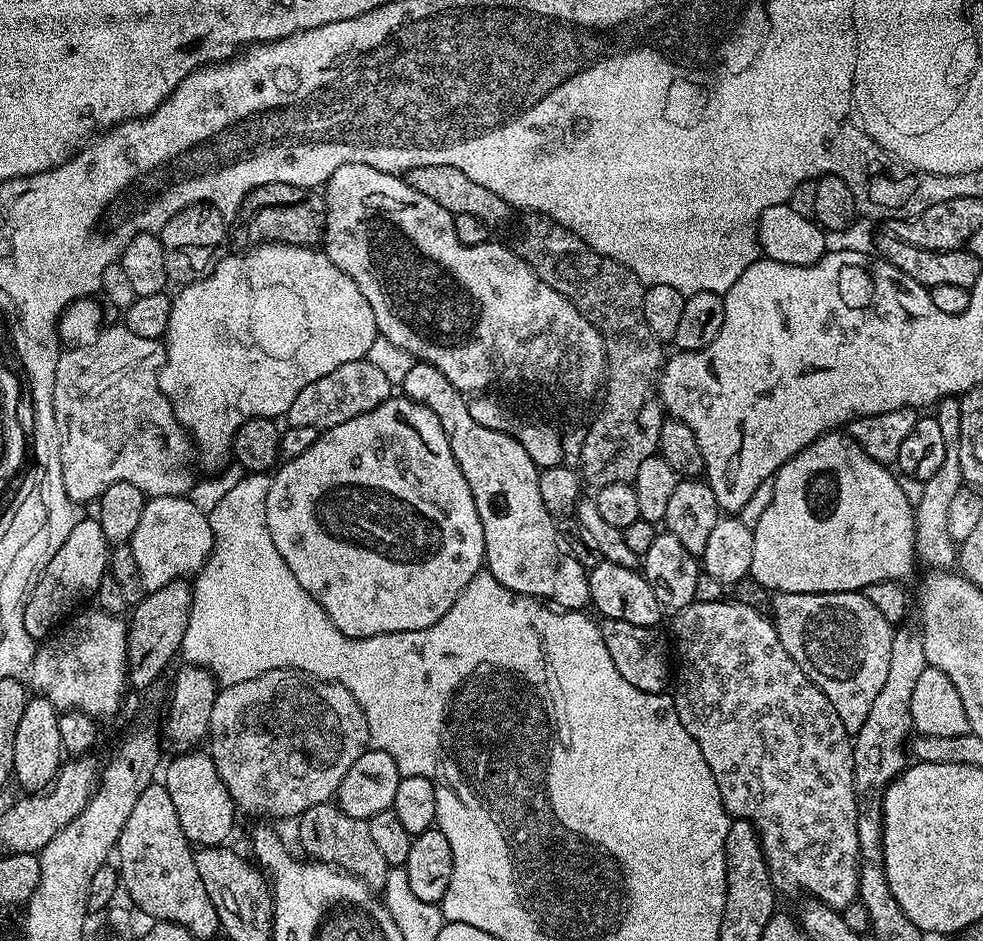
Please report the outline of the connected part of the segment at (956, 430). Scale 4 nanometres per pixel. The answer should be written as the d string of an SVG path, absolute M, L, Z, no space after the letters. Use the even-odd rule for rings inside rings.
M944 398L935 405L934 415L938 427L942 430L942 439L946 442L946 455L942 457L942 466L935 474L924 481L923 497L914 505L916 513L916 551L940 570L948 570L957 563L958 544L950 538L950 506L954 503L954 494L965 487L960 457L960 401L956 398Z

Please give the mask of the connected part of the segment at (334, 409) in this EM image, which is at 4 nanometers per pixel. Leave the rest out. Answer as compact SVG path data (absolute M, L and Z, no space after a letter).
M366 358L346 362L346 366L330 370L326 378L310 382L310 386L306 386L302 394L294 398L290 410L286 413L286 420L291 426L314 426L318 430L333 428L342 422L350 422L350 418L358 418L374 410L374 406L382 406L382 402L386 402L393 392L394 385Z

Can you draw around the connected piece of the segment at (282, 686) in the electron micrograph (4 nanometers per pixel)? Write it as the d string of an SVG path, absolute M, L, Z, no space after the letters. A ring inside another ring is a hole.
M293 668L266 670L266 674L258 674L258 678L246 678L246 682L221 687L217 691L216 701L210 710L207 739L212 740L210 755L214 766L222 782L226 782L226 790L230 790L232 801L236 803L241 813L260 811L265 812L268 816L292 816L291 818L299 818L309 806L329 803L339 793L342 778L346 778L350 766L358 762L358 758L370 744L362 706L354 702L354 694L350 694L350 690L346 690L341 684L336 684L332 680L319 680L316 676L308 676L305 672L299 672Z

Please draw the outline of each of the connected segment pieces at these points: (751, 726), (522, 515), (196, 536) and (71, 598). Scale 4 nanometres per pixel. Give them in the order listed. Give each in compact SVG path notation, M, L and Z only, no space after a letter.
M735 599L696 600L682 611L671 617L672 632L670 640L674 645L674 699L678 718L682 726L698 742L698 750L702 750L702 758L706 758L706 766L714 774L718 782L718 790L722 794L722 802L729 817L748 820L760 834L760 845L768 869L772 871L772 884L781 893L805 892L805 897L820 900L826 906L842 910L850 906L860 895L860 847L858 846L858 806L856 805L856 787L854 786L854 754L850 743L850 733L842 726L842 718L838 718L838 710L830 706L830 698L818 685L808 681L808 675L786 654L782 642L776 633L776 625L761 609L751 608L745 604L737 604Z
M414 362L410 370L406 370L402 392L414 402L434 410L434 414L438 414L438 422L442 422L442 430L446 430L450 450L470 486L470 494L474 494L474 506L478 506L478 518L482 518L486 570L494 578L498 578L502 586L523 596L535 596L541 601L551 602L560 610L587 609L590 604L588 572L585 565L578 563L572 557L572 553L562 547L557 521L546 510L546 506L542 506L542 493L538 490L540 469L532 461L530 454L522 450L520 441L515 435L478 426L478 422L470 418L465 393L458 391L454 382L450 382L450 378L446 378L446 374L438 370L438 366Z
M154 496L144 501L142 518L131 538L134 562L142 574L145 593L162 590L175 580L195 577L212 552L212 527L208 512L188 496Z
M81 518L78 526L70 530L70 538L62 542L62 550L55 552L46 570L42 570L42 578L38 578L26 602L26 634L30 634L34 641L43 641L73 609L80 606L75 604L82 603L87 596L88 599L95 597L98 582L102 582L109 568L110 545L106 542L106 534L102 534L102 526L95 518Z

